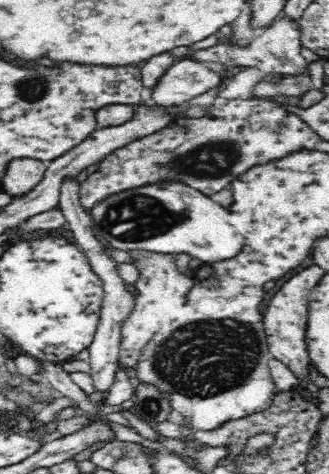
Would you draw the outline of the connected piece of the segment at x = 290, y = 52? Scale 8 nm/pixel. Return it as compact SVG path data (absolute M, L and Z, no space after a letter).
M283 16L279 21L274 21L262 35L246 46L236 45L232 43L222 43L212 46L212 48L199 49L192 55L192 60L198 62L216 62L216 64L226 64L226 62L234 62L236 66L256 66L260 70L275 76L281 77L292 74L309 74L308 63L300 55L302 50L301 36L298 20L290 20Z

